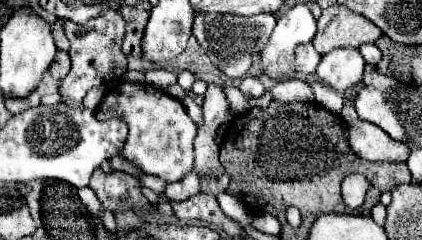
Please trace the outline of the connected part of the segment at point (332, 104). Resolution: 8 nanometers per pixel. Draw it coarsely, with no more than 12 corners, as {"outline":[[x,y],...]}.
{"outline":[[307,80],[317,104],[329,112],[341,112],[345,100],[323,82]]}

